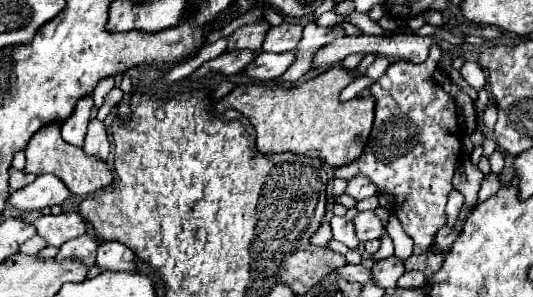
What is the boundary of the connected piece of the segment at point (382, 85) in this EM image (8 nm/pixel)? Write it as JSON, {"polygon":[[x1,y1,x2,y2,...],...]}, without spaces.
{"polygon":[[432,48,430,56,422,64,412,62,394,62,388,66,382,78,378,78,370,88,364,90,364,96,372,96,376,102,374,110,374,126,368,138,368,144,362,152,362,156,344,166,338,168,334,174,342,180,352,180,356,176,370,178,380,192,390,192,394,196,394,214,400,220,404,232,414,240,414,254,426,252,436,236,436,230,446,224,444,206,448,200,452,186,454,170,462,158,462,140,464,130,458,126,458,112,456,102,432,80,432,74,438,66,438,60,442,58,440,48]]}

